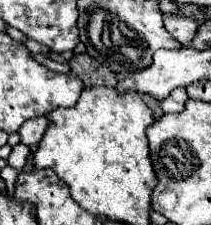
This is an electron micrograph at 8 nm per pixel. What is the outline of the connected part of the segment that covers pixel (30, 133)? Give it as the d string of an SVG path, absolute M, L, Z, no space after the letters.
M45 116L39 118L31 118L27 122L23 122L23 128L19 128L19 136L21 136L21 144L25 146L35 146L39 144L39 140L43 138L43 132L47 128L47 120Z

